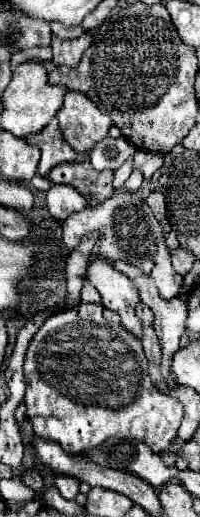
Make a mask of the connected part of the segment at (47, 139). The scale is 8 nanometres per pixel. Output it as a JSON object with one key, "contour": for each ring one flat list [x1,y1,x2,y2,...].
{"contour":[[55,118,39,134,27,136,25,140,29,144,39,146,39,150,41,150,41,160,39,160,39,174,41,176,47,176,47,172,57,164,73,162,79,158,75,154,75,150,65,142,61,128,59,128,59,122]]}

